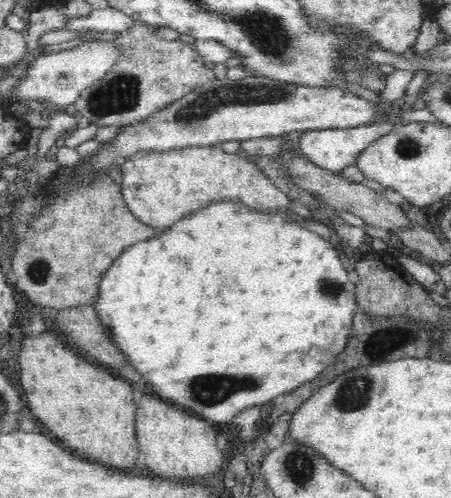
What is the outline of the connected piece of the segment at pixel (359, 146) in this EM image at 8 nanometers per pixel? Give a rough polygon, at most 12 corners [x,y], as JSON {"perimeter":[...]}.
{"perimeter":[[394,127],[354,128],[302,131],[312,164],[340,174]]}

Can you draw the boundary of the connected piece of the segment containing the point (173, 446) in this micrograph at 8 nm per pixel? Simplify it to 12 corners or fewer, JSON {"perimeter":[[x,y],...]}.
{"perimeter":[[146,392],[139,452],[170,480],[225,470],[212,422]]}

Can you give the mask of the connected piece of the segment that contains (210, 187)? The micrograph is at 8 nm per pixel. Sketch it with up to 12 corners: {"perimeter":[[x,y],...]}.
{"perimeter":[[220,145],[140,151],[122,199],[160,236],[214,200],[286,212],[248,157]]}

